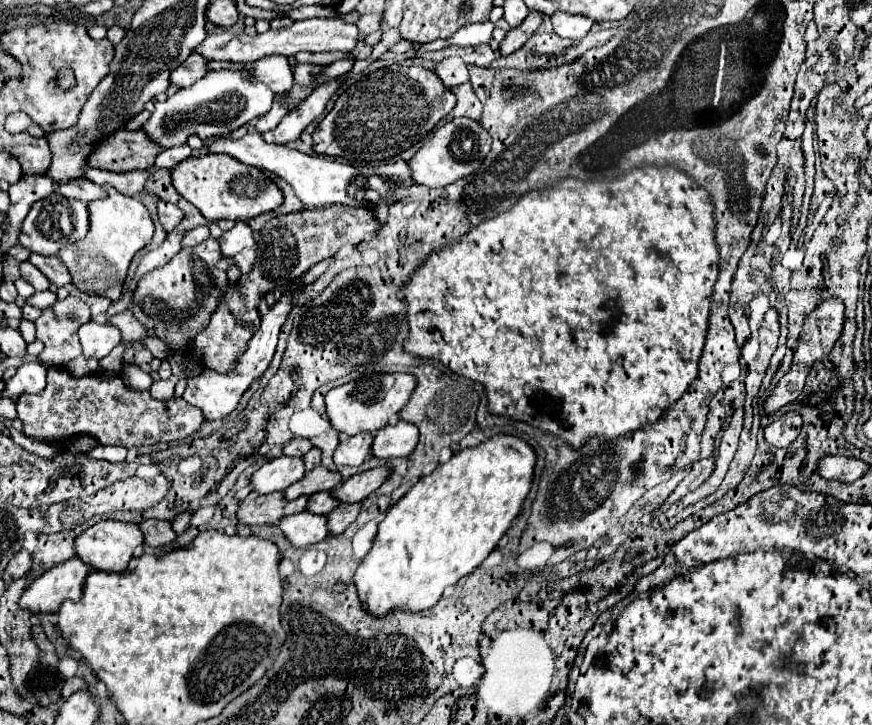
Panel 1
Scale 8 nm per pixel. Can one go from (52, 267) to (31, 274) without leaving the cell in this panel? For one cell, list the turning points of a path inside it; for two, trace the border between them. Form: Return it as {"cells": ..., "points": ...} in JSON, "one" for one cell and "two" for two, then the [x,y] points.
{"cells":"two","points":[[29,261],[51,283]]}

